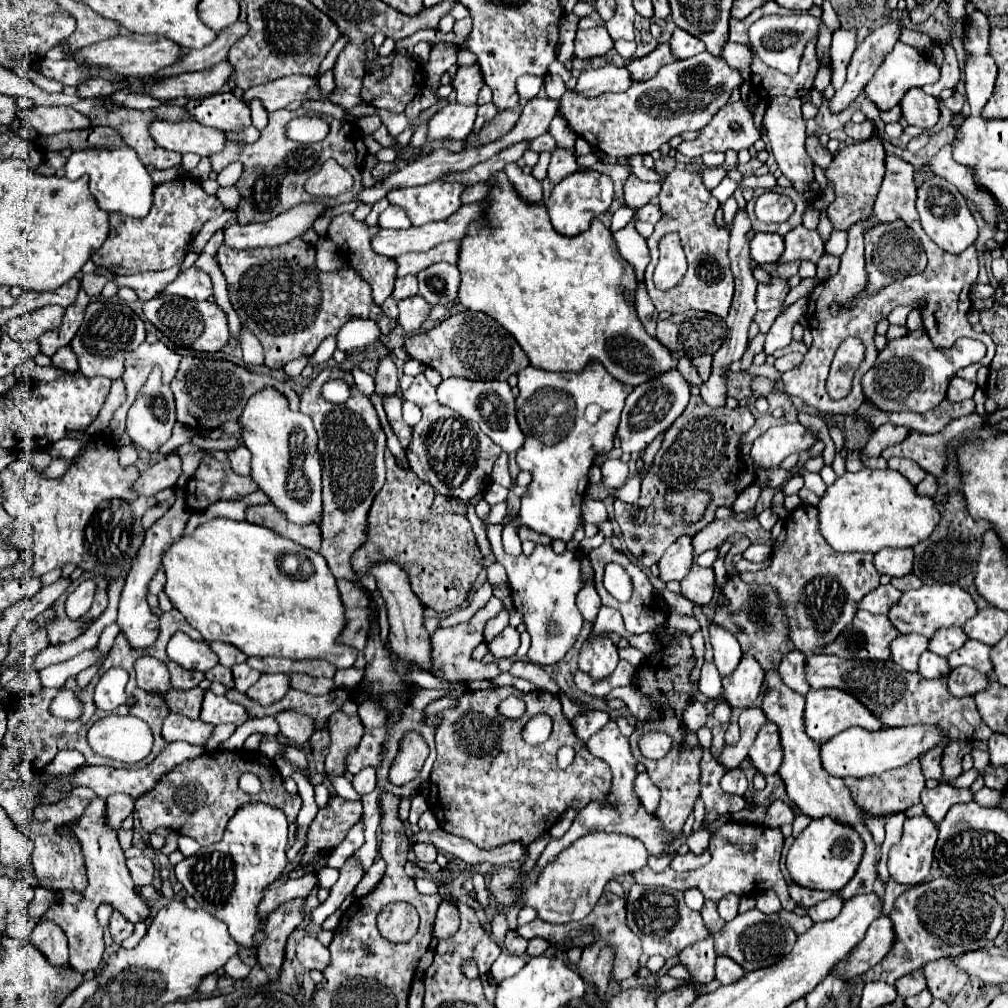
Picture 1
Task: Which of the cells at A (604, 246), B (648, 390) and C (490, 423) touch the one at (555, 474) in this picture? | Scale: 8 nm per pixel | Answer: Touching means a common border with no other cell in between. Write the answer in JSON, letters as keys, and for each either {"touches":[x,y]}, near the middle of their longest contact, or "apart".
{"A":{"touches":[583,369]},"B":{"touches":[622,410]},"C":{"touches":[519,426]}}

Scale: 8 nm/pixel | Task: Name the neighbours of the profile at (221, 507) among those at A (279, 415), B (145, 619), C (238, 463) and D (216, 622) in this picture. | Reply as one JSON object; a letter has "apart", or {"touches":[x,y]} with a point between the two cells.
{"A":{"touches":[265,494]},"B":{"touches":[187,522]},"C":"apart","D":{"touches":[213,519]}}

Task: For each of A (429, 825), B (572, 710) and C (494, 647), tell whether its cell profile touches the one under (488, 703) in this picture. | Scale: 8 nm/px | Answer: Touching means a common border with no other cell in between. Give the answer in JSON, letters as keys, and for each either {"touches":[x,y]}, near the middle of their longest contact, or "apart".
{"A":{"touches":[435,817]},"B":{"touches":[562,708]},"C":"apart"}

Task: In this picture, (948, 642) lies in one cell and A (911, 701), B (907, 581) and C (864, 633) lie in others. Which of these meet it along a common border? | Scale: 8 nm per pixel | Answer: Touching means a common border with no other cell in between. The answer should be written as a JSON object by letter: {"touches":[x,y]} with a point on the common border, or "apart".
{"A":"apart","B":"apart","C":"apart"}

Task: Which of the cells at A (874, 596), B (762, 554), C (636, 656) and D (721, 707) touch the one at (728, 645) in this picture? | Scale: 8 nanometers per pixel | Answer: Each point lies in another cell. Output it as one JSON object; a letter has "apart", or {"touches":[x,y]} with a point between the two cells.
{"A":"apart","B":"apart","C":"apart","D":"apart"}

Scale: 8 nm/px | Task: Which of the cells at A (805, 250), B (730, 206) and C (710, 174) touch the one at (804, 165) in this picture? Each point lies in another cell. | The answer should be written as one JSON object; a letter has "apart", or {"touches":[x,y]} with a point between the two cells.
{"A":{"touches":[808,228]},"B":"apart","C":"apart"}

